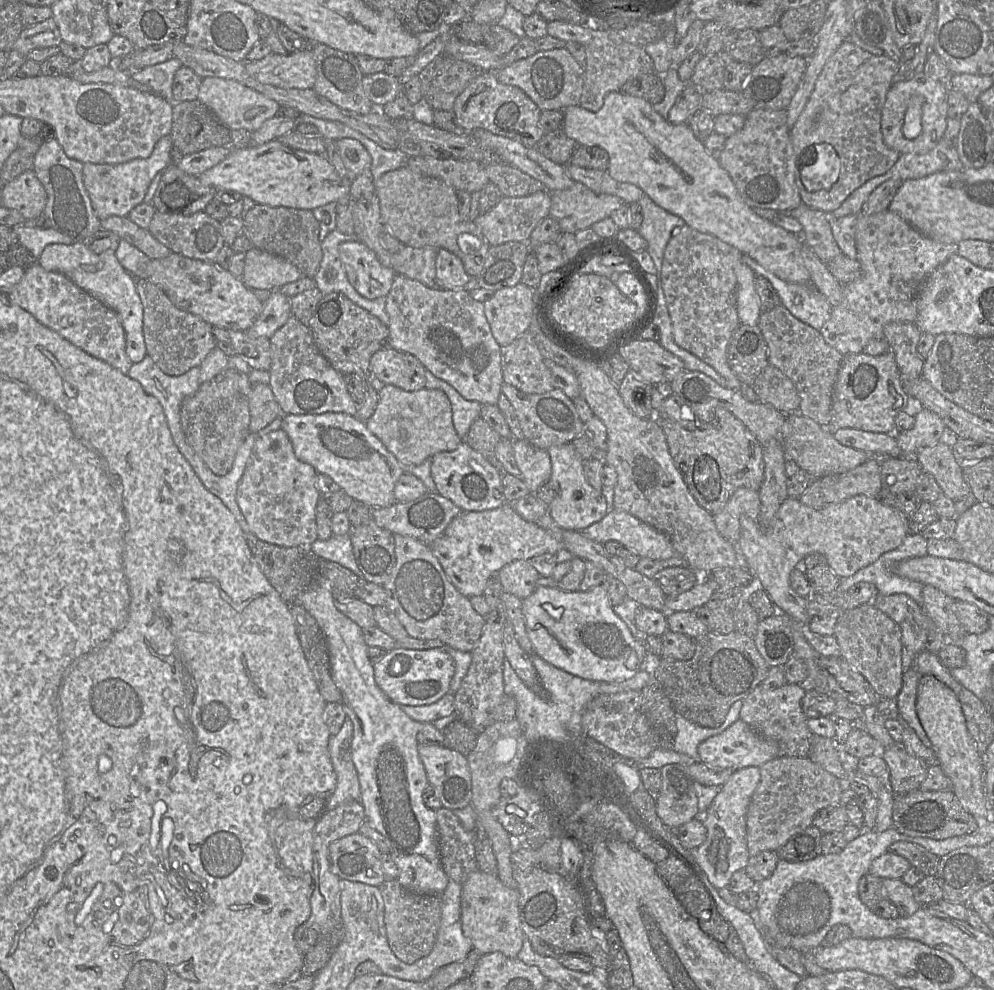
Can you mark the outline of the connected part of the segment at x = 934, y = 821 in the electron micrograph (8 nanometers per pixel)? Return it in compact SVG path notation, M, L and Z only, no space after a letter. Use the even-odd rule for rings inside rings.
M918 789L904 795L894 795L892 819L893 827L900 833L934 840L969 835L978 830L976 820L962 808L952 790L922 791Z

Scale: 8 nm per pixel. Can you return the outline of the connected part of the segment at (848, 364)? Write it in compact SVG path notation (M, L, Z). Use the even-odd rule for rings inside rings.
M889 351L879 356L870 356L864 353L848 354L848 355L845 355L842 360L842 364L839 369L836 383L834 386L830 424L829 426L822 426L822 427L829 428L828 430L830 430L832 433L841 428L854 428L854 429L859 429L859 430L868 431L868 432L894 434L895 418L901 411L904 411L904 409L906 408L908 404L908 400L909 400L909 395L904 391L901 375L900 375L900 372L895 360L895 355L892 351Z

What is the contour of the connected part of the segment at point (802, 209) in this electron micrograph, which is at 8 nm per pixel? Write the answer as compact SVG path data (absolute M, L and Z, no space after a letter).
M802 203L790 210L790 216L797 219L803 227L803 243L809 246L824 264L842 253L834 240L827 213Z

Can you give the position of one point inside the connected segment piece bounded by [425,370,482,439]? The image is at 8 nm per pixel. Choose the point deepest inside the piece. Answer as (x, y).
(464, 412)

